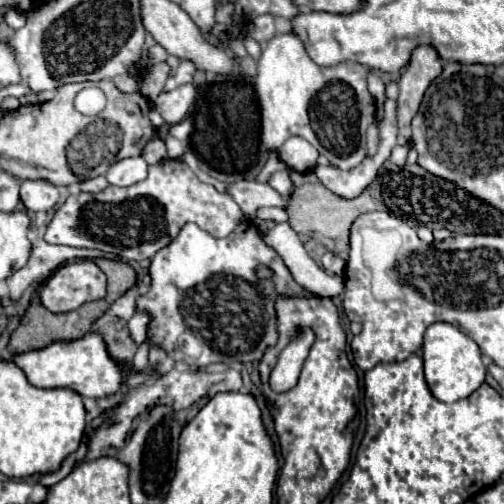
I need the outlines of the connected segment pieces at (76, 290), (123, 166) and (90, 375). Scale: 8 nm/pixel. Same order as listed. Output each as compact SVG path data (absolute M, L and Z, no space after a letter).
M87 259L87 261L67 263L61 269L57 269L53 273L53 277L43 285L40 300L51 313L67 313L67 311L73 311L73 309L81 307L83 303L103 299L105 289L107 289L105 273L93 261Z
M139 155L139 157L129 157L129 159L123 159L123 161L117 161L109 167L107 171L107 181L111 185L119 185L119 187L129 187L133 183L139 183L147 177L147 169L149 165L145 163L145 159Z
M87 333L75 341L57 341L37 351L27 351L13 355L11 361L25 373L27 381L39 389L57 389L67 387L79 393L81 397L107 397L121 389L123 367L115 365L105 349L105 341L97 333Z

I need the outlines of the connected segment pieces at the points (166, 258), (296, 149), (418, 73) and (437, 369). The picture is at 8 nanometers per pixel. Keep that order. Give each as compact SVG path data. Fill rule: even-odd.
M241 221L227 237L223 239L215 239L211 237L207 231L199 229L195 223L187 223L181 233L167 245L163 247L153 259L151 259L151 289L147 295L141 295L137 299L137 311L139 313L147 313L149 315L149 325L147 325L147 341L151 347L161 347L173 361L187 361L187 365L195 365L199 369L205 369L211 363L253 363L253 361L261 361L263 353L267 351L267 347L273 347L279 339L277 333L277 325L275 325L275 301L279 297L311 297L313 293L307 293L307 289L303 289L299 283L295 283L295 279L291 277L291 271L287 269L287 265L283 265L283 259L263 241L263 235L259 233L259 229L251 223L251 221ZM259 265L267 265L273 275L271 281L259 281L259 277L255 277L255 269Z
M291 137L281 149L279 155L283 161L287 161L287 165L291 165L295 171L313 171L315 169L315 161L317 161L317 149L307 143L301 137Z
M419 45L405 73L399 79L399 97L397 97L397 121L399 127L409 125L411 119L417 115L421 99L435 77L443 71L443 59L435 53L433 45Z
M433 323L427 327L423 343L423 361L425 361L425 381L433 397L443 403L453 403L469 397L485 381L487 369L481 361L479 345L451 323Z

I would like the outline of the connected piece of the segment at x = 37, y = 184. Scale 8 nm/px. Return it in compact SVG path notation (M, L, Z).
M21 181L21 201L29 213L51 211L59 201L59 191L47 181Z

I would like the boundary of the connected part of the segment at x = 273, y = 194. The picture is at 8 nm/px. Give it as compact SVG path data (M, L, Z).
M247 178L229 185L229 195L249 219L255 219L259 207L287 207L287 197L279 195L271 185Z

